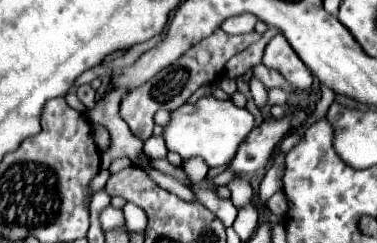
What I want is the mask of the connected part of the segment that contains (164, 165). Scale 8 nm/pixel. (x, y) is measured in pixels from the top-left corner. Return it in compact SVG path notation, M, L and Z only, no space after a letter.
M150 159L150 165L152 165L154 169L160 169L162 173L168 173L168 175L180 179L184 185L188 185L188 177L186 177L180 169L176 169L168 159Z

